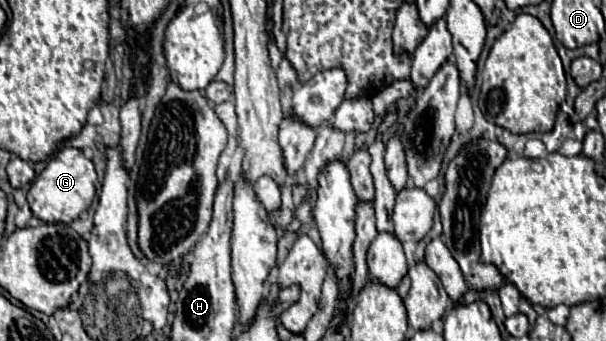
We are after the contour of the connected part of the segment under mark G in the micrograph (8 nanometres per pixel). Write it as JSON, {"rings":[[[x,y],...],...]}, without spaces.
{"rings":[[[63,147],[57,151],[43,173],[33,181],[27,201],[35,217],[39,217],[45,223],[71,223],[75,221],[83,211],[89,209],[96,196],[96,187],[98,175],[94,164],[87,159],[79,149],[75,147]]]}

